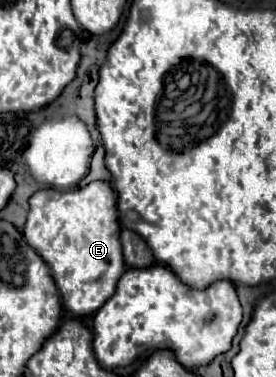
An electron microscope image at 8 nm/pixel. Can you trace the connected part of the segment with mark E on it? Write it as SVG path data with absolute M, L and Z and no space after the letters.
M91 181L85 187L57 191L57 189L41 189L29 199L29 213L23 235L27 243L43 257L49 265L55 285L61 291L65 307L75 317L85 317L95 313L113 293L117 279L125 271L125 259L121 259L121 241L119 241L119 211L117 211L117 193L113 191L109 181Z

